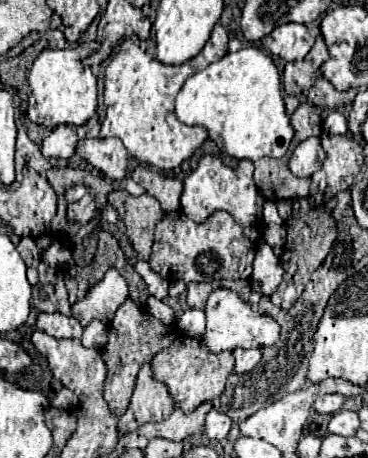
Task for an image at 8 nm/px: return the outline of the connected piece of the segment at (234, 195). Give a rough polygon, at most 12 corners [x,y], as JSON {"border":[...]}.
{"border":[[206,155],[184,181],[182,213],[228,211],[256,243],[264,233],[254,165]]}

